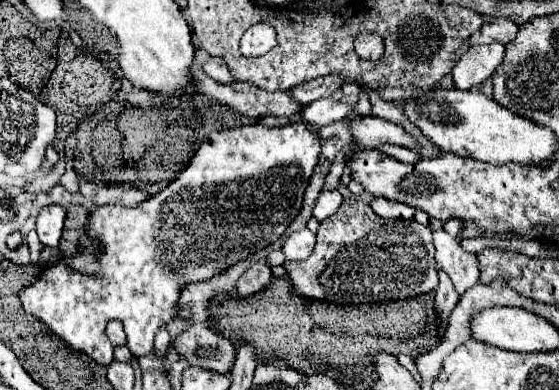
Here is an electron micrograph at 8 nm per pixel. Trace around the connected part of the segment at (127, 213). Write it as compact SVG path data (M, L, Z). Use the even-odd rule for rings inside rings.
M304 122L276 128L252 124L212 134L202 142L200 150L178 178L138 208L96 206L88 216L88 236L84 238L82 252L72 256L72 262L64 258L52 266L52 270L42 270L38 280L18 294L24 310L42 320L74 350L88 354L96 362L112 362L112 342L104 332L110 318L124 324L128 348L134 356L148 354L160 326L174 318L180 286L184 286L184 282L212 278L212 274L246 260L250 254L258 252L258 248L266 248L284 234L302 208L302 196L314 166L318 164L320 150L322 138ZM94 238L104 244L100 256L96 256L90 246L90 240Z

